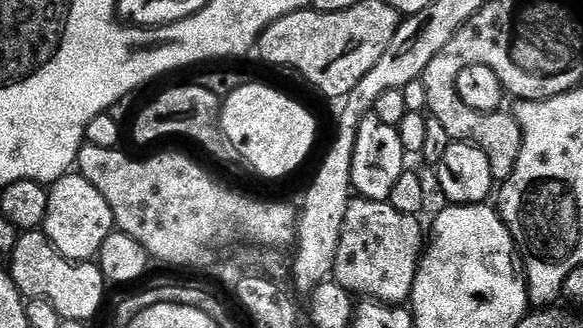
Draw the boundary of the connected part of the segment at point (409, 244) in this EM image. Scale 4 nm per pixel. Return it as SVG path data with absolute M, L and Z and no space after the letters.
M355 199L350 202L345 215L340 243L337 247L334 280L352 295L366 295L384 303L403 303L410 298L415 276L419 270L419 259L425 248L425 229L419 226L420 218L413 213L402 213L387 201Z

